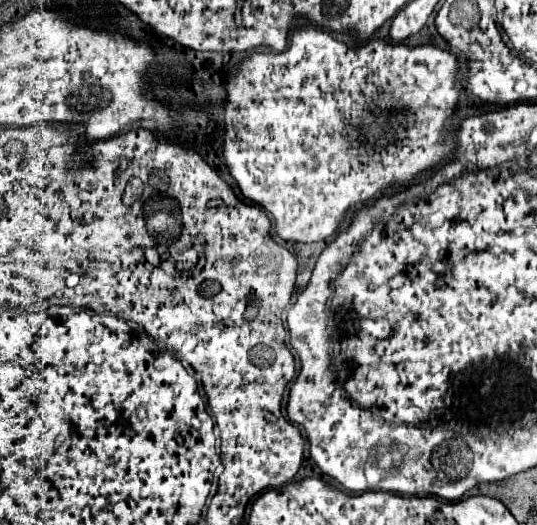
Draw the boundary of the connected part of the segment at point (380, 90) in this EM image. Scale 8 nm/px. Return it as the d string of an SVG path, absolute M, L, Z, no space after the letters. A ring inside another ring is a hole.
M308 25L308 27L302 27L302 29L296 29L296 31L294 31L292 41L290 41L290 47L288 47L286 51L282 51L282 53L264 53L264 55L262 55L262 53L256 53L254 57L244 59L240 65L236 65L236 67L232 69L232 73L230 73L230 81L228 81L228 87L226 87L226 91L228 91L228 99L226 99L226 113L224 113L224 121L226 121L226 131L224 131L224 159L226 159L226 165L228 165L228 169L230 169L230 175L236 179L236 183L238 183L242 195L244 195L246 199L258 203L260 207L264 207L264 209L272 215L272 219L274 219L274 229L276 229L276 233L278 233L278 238L275 240L276 243L286 247L295 256L298 262L296 279L298 279L298 271L300 271L300 255L302 255L302 259L310 265L310 269L313 271L318 257L324 248L327 247L328 237L332 237L332 235L338 231L340 223L344 221L346 209L356 209L356 207L360 207L360 205L364 205L364 203L368 203L368 201L370 201L370 203L376 201L378 197L384 195L386 187L390 187L390 185L406 185L406 183L414 181L418 173L422 173L422 171L426 171L426 169L430 169L430 167L436 167L438 163L442 163L442 161L452 153L452 149L454 149L454 141L452 141L450 137L444 135L444 121L452 115L452 111L454 111L454 107L456 107L456 103L458 103L458 89L456 89L456 75L458 75L458 69L456 69L456 67L458 67L458 59L456 59L450 51L442 51L442 49L438 49L438 47L434 47L434 45L422 45L422 47L408 49L408 47L404 47L404 45L400 45L400 43L398 43L398 45L388 45L388 43L384 43L384 41L368 41L368 47L356 47L356 49L354 49L354 47L350 47L350 45L344 45L342 41L334 41L330 33L324 33L324 31L320 31L320 29L312 27L312 25ZM390 115L402 115L402 119L406 119L406 127L400 127L400 123L394 123L394 139L398 139L398 141L396 141L394 145L386 145L386 147L384 147L384 145L378 145L378 147L368 149L368 143L362 141L364 131L370 129L374 121L386 121Z

